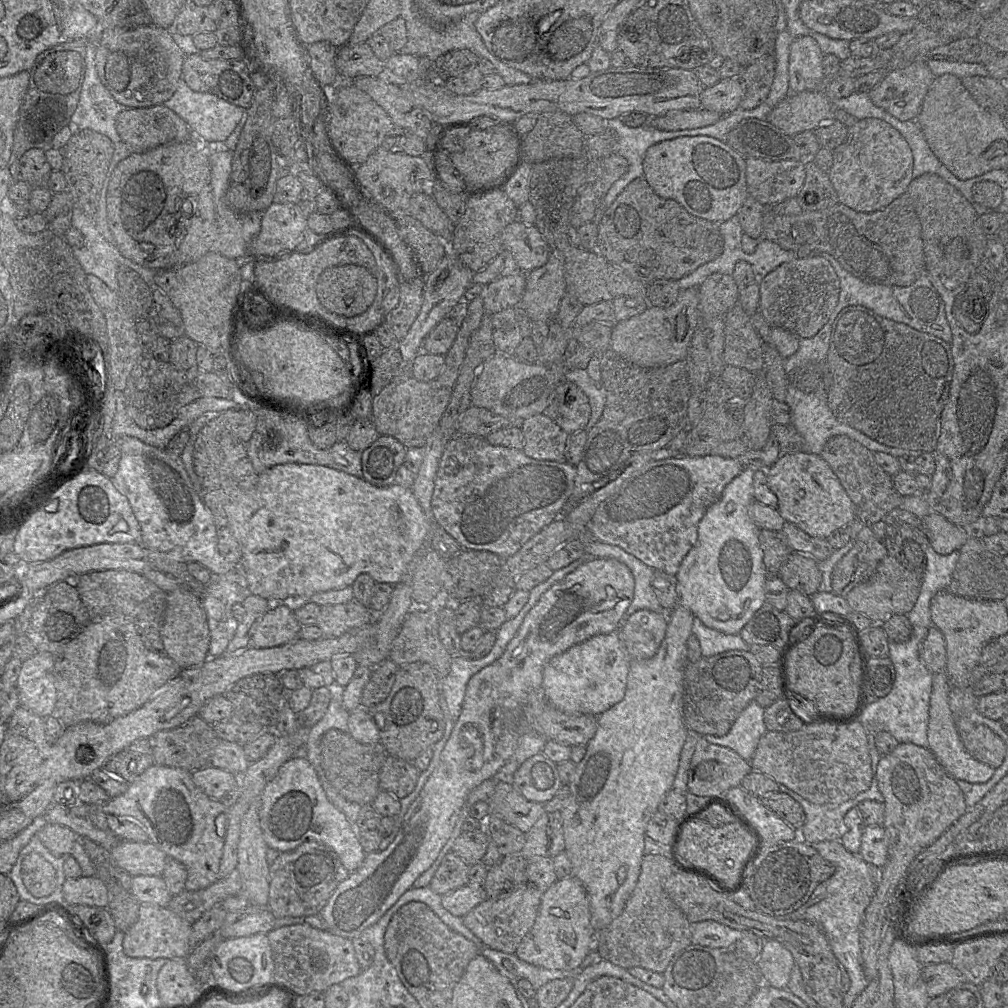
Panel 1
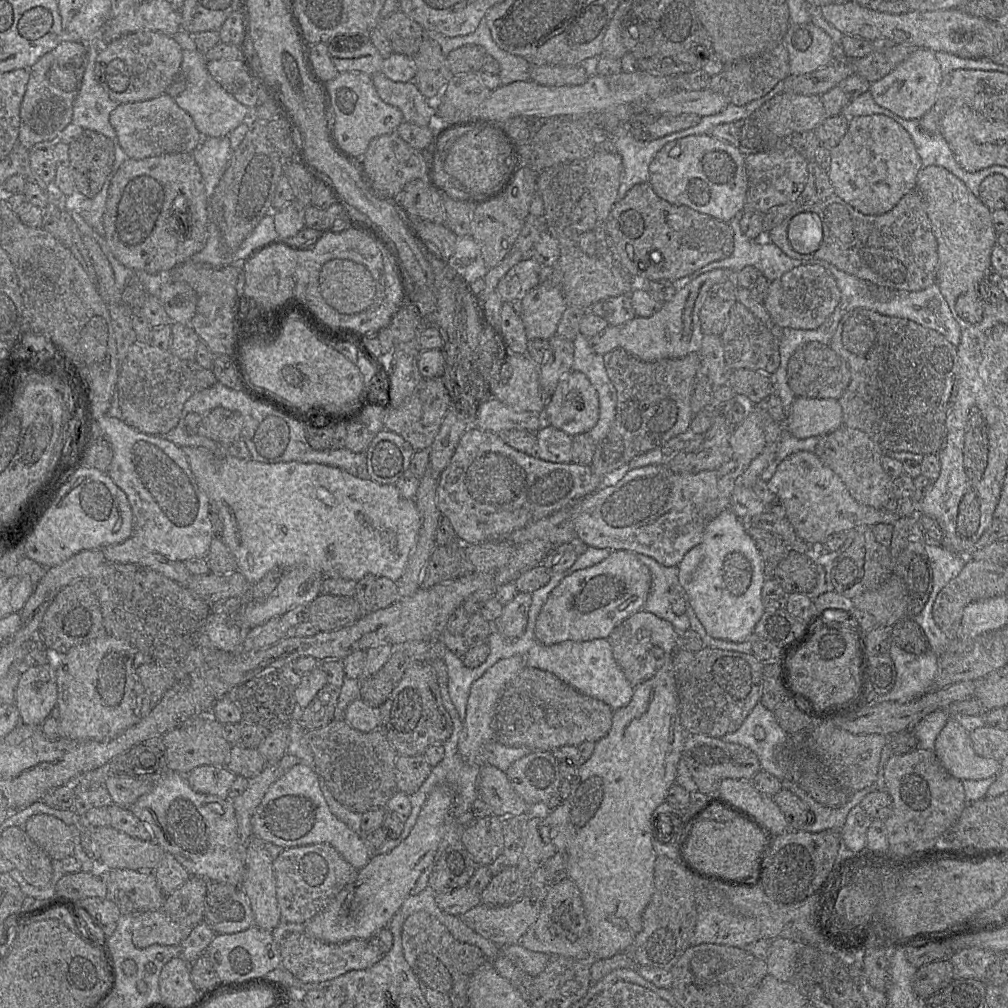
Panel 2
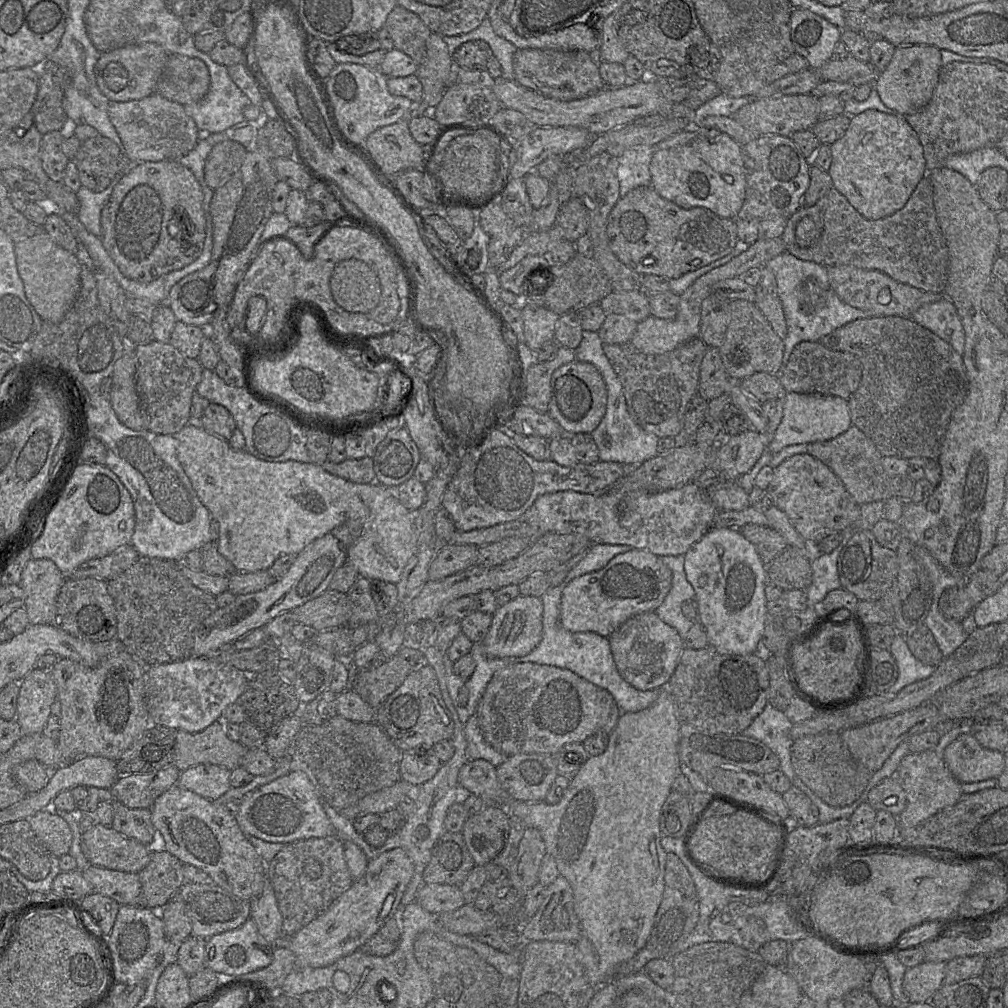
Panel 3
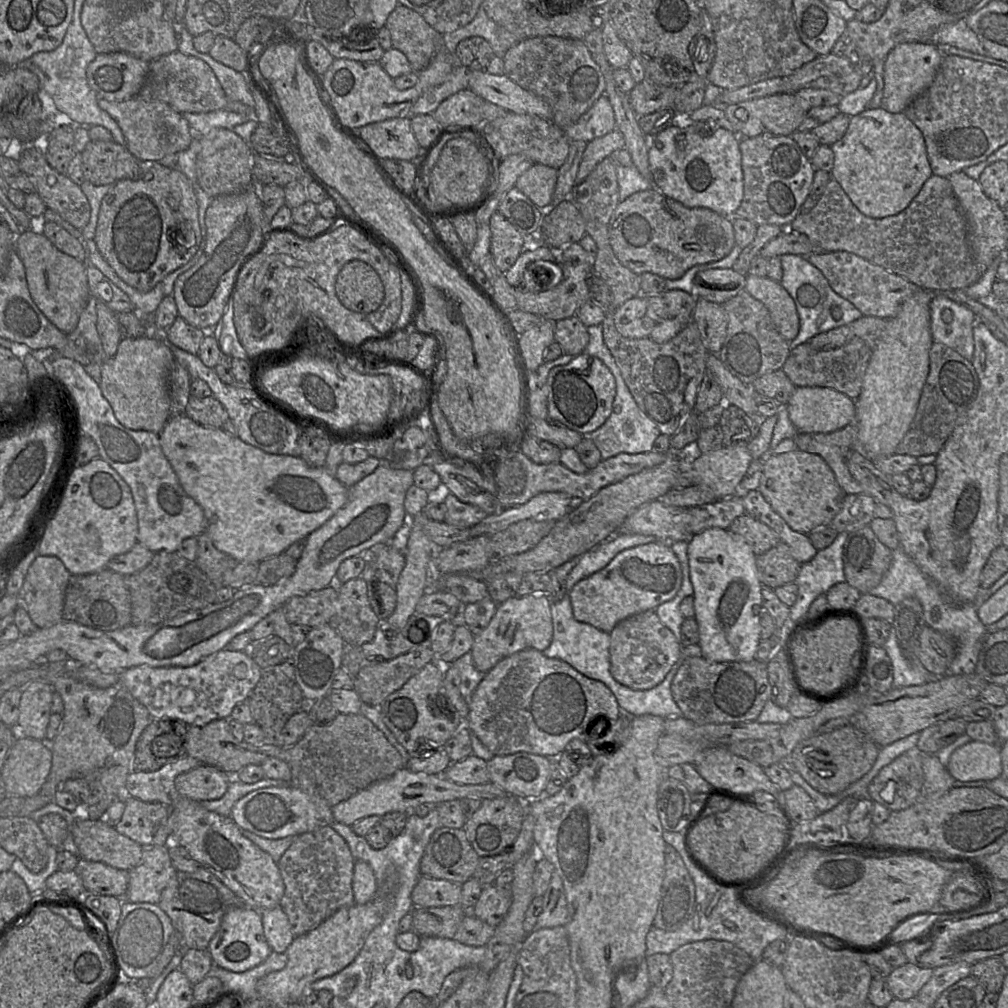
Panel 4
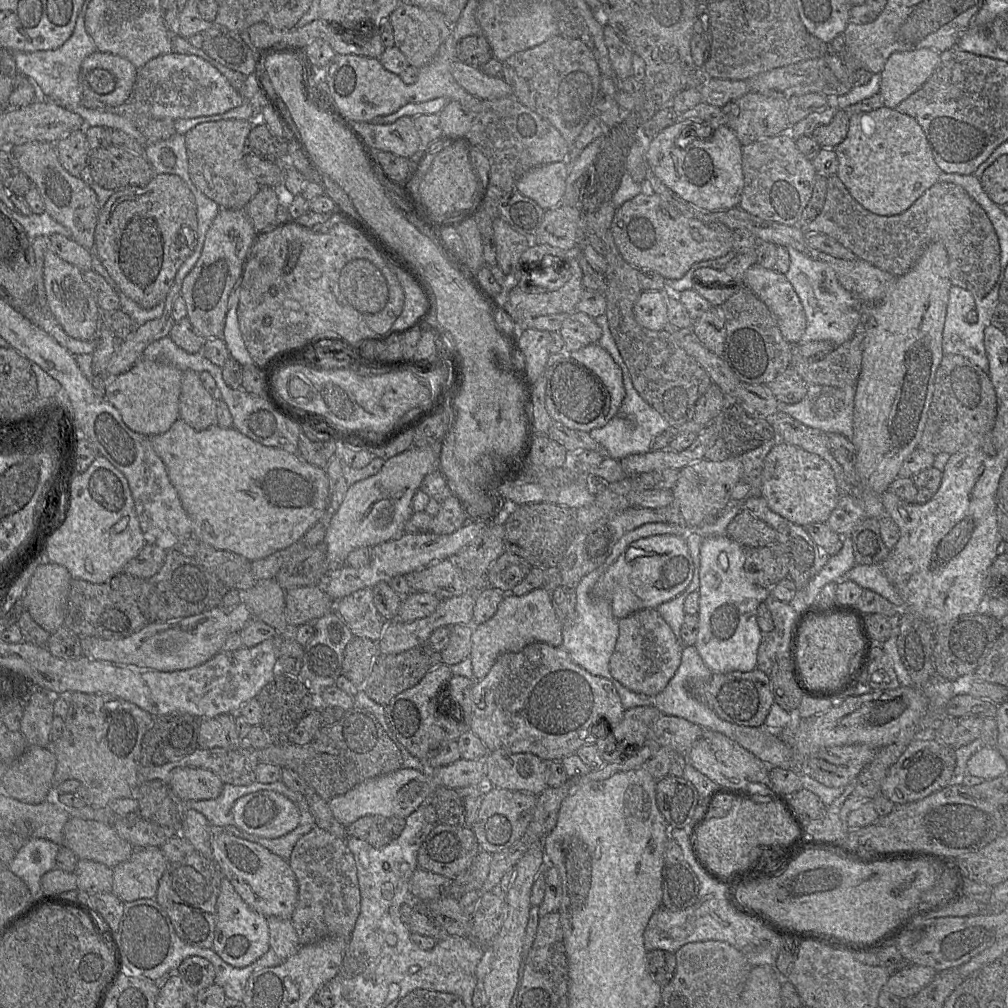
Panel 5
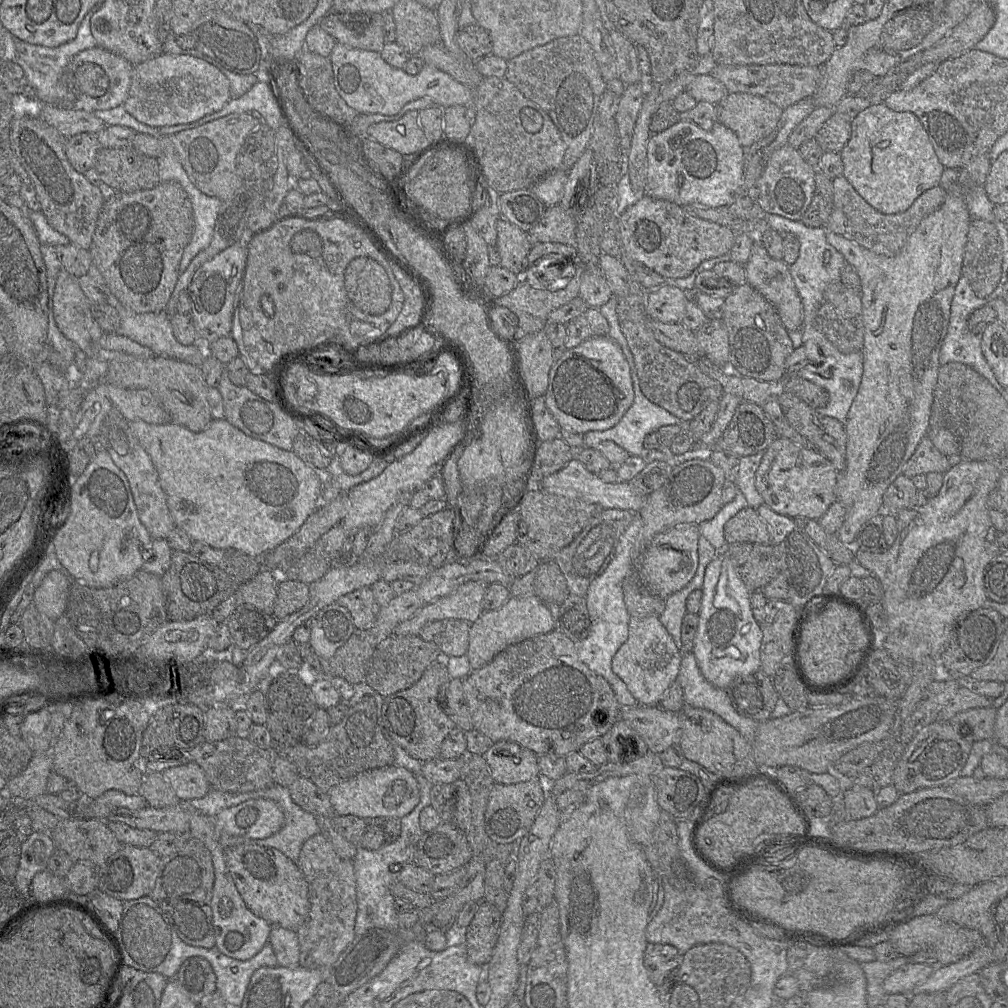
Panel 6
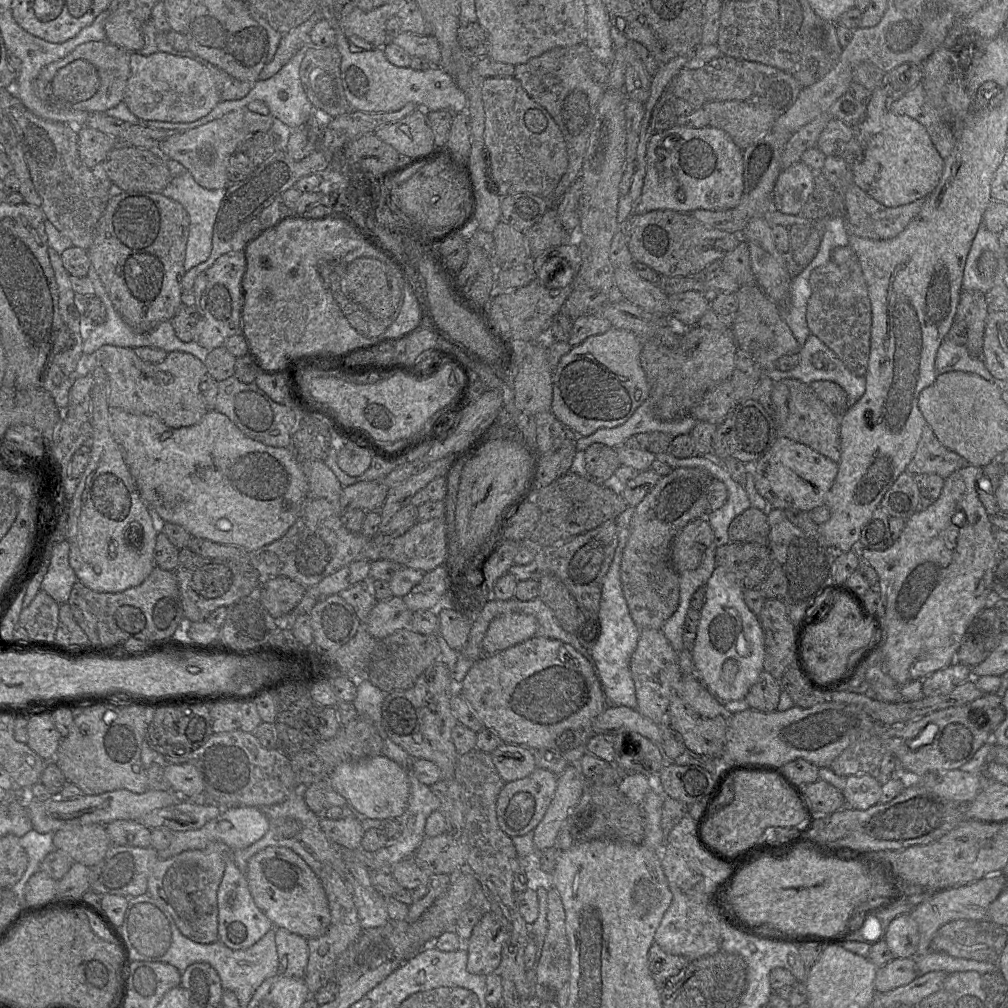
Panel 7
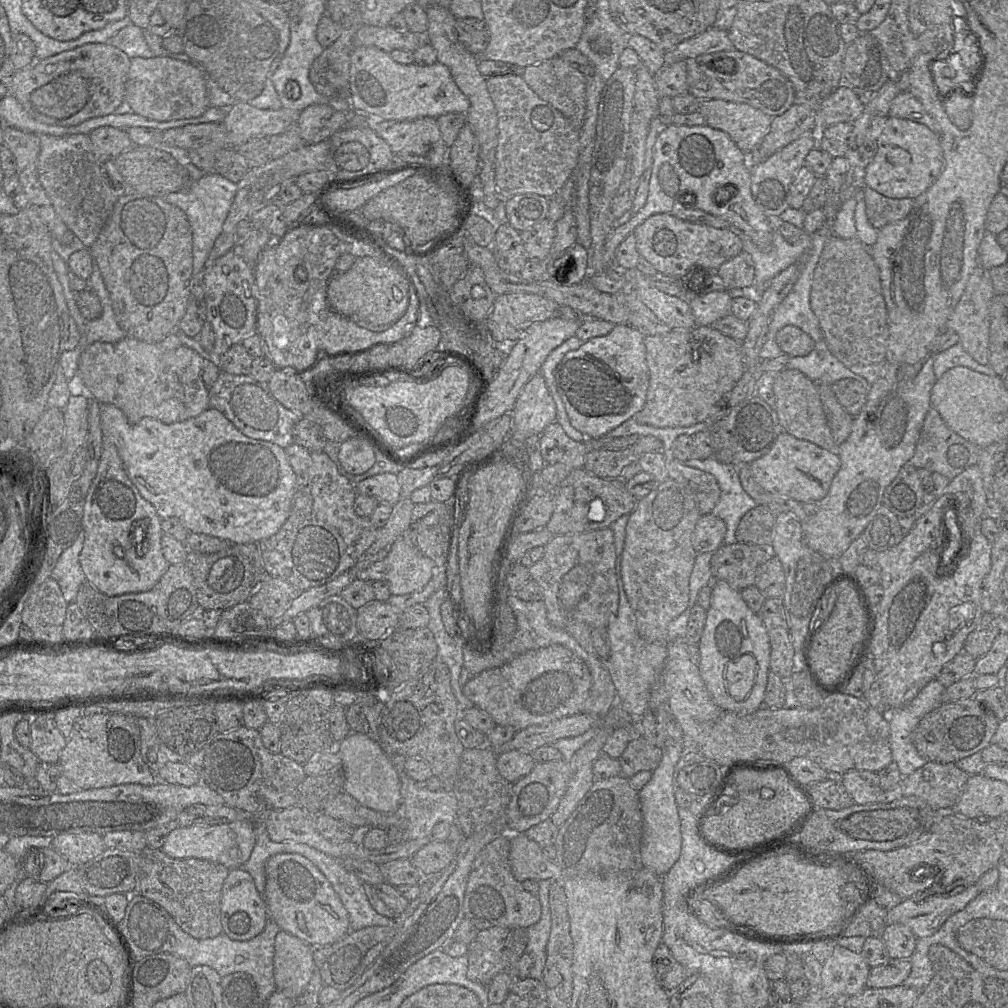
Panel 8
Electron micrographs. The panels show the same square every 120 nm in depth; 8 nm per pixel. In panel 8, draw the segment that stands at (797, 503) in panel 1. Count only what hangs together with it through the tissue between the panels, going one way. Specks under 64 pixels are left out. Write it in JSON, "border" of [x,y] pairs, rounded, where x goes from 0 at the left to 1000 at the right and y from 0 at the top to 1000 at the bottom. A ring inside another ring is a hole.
{"border":[[[776,428],[759,451],[743,460],[749,477],[762,489],[793,498],[813,498],[819,492],[834,462],[830,447],[819,446],[807,438]]]}

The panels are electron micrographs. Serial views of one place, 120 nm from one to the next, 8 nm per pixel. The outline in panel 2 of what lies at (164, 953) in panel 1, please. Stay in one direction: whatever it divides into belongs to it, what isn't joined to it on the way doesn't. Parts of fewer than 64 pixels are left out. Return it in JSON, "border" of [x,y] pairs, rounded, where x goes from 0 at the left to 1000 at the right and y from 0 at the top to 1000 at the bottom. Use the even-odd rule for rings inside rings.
{"border":[[[162,903],[134,906],[131,935],[138,941],[153,937],[179,938],[188,925],[182,925]]]}

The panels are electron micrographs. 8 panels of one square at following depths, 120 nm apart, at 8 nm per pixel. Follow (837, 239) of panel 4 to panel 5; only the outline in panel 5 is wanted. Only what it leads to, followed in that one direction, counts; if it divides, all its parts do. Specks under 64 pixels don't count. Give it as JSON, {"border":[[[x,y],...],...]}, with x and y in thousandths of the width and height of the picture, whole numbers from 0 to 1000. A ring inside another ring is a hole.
{"border":[[[825,174],[820,177],[820,189],[818,200],[813,212],[800,225],[799,232],[817,232],[825,235],[833,242],[835,242],[840,247],[844,248],[851,257],[858,258],[864,263],[878,270],[881,270],[888,274],[894,274],[900,271],[910,260],[910,258],[917,251],[919,246],[927,240],[934,240],[938,246],[940,252],[940,265],[941,265],[941,275],[944,284],[950,284],[955,287],[960,288],[968,296],[975,296],[978,294],[987,284],[990,275],[992,273],[992,243],[988,232],[988,229],[980,216],[978,210],[958,191],[958,189],[951,184],[943,181],[934,181],[930,180],[922,188],[920,188],[900,208],[893,212],[885,214],[873,214],[863,210],[858,207],[854,202],[852,202],[842,191],[836,181],[830,176],[830,174]]]}

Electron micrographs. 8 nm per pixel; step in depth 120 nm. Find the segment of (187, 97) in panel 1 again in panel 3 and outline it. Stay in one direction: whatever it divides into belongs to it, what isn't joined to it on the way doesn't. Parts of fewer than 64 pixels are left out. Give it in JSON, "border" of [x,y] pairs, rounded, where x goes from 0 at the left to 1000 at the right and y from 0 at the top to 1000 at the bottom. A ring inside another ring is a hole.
{"border":[[[188,36],[176,49],[176,54],[188,58],[196,58],[203,63],[208,74],[208,87],[204,95],[193,102],[184,104],[185,112],[192,119],[197,130],[208,133],[219,132],[243,119],[241,108],[251,104],[248,98],[235,86],[226,74],[225,66],[213,63],[205,53],[199,52],[192,45],[192,36]]]}

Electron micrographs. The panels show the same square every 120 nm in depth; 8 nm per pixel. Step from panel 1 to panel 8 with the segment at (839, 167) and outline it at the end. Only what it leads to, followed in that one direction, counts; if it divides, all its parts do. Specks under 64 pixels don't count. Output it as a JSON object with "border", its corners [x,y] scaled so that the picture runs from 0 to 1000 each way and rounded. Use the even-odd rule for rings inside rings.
{"border":[[[870,115],[863,121],[860,137],[869,141],[870,149],[859,166],[858,185],[881,196],[908,197],[928,181],[937,167],[932,135],[915,122]]]}

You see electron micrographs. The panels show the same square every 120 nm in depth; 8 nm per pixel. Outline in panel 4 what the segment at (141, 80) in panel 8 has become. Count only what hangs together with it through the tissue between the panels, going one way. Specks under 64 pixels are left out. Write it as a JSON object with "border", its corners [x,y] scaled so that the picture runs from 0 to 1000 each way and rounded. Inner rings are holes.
{"border":[[[178,51],[162,55],[148,62],[145,79],[136,95],[145,100],[165,102],[178,112],[201,112],[224,108],[243,114],[248,113],[249,110],[244,103],[225,97],[215,76],[205,63]]]}

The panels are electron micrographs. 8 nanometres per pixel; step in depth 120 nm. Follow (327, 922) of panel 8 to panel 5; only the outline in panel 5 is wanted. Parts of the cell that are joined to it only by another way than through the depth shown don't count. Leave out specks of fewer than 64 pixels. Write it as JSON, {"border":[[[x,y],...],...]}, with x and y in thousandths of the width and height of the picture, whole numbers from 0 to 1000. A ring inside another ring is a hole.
{"border":[[[212,821],[211,854],[235,886],[254,905],[264,910],[289,913],[296,893],[296,876],[287,856],[263,840]]]}

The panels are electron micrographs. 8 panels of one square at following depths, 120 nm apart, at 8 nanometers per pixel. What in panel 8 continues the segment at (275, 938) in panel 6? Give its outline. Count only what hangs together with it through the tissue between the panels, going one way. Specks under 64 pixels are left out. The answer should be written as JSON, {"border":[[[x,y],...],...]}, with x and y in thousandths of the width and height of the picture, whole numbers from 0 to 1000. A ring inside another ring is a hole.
{"border":[[[278,923],[273,932],[272,968],[274,980],[294,992],[300,988],[313,961],[312,939]]]}

